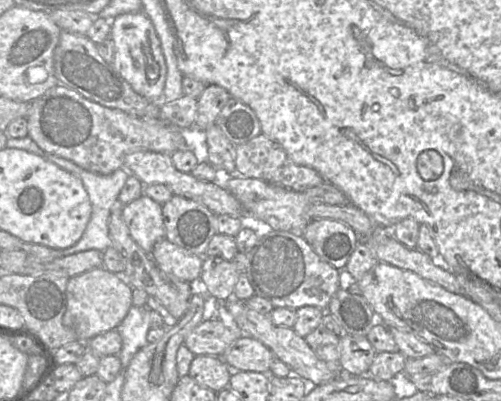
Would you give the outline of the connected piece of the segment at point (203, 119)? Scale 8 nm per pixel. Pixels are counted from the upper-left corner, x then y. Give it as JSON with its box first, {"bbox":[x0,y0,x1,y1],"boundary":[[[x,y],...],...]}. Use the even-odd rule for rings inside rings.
{"bbox":[195,84,230,130],"boundary":[[[215,84],[206,85],[198,98],[195,127],[207,130],[214,125],[218,114],[230,97],[225,88]]]}

